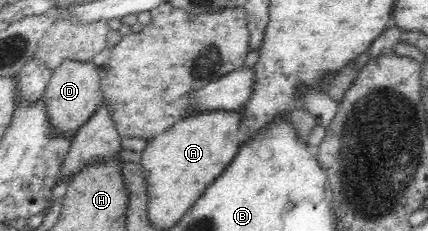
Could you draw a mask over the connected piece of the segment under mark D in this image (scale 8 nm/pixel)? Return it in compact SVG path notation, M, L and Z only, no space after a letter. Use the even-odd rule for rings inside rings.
M73 58L62 60L62 64L52 71L43 94L50 124L55 130L76 134L76 130L94 114L103 100L101 91L100 68L91 60L82 62Z

